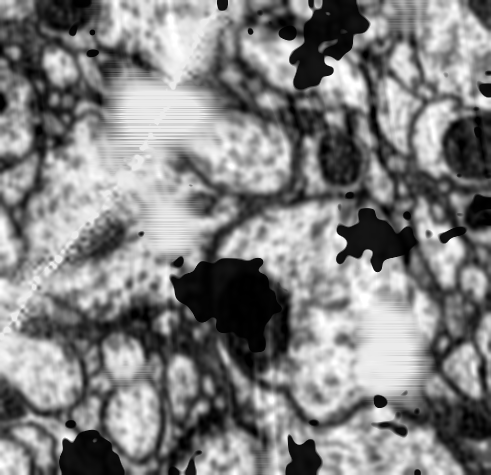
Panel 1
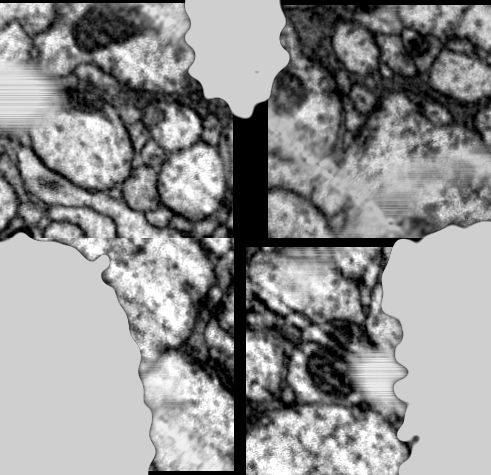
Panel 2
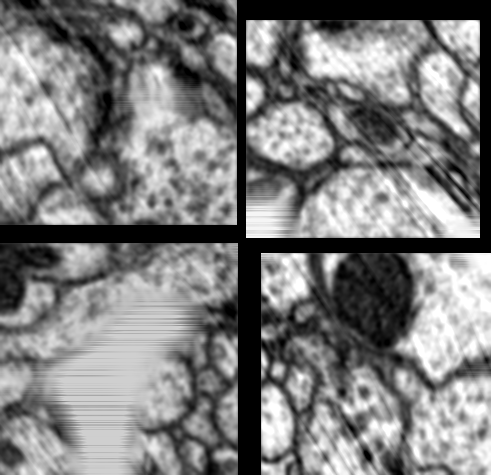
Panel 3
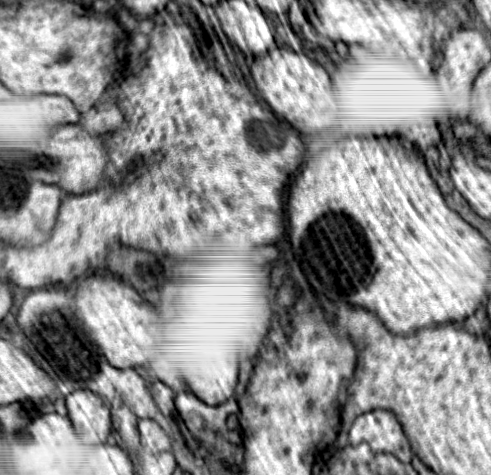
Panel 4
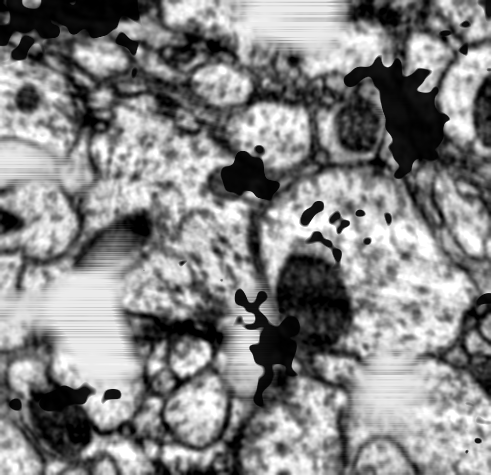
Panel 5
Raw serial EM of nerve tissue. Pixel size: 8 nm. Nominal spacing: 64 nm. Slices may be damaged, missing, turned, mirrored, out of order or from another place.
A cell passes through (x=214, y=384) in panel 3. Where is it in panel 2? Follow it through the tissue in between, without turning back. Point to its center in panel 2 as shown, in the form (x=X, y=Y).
(x=152, y=154)

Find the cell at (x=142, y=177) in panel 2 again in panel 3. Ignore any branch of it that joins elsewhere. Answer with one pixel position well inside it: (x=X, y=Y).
(x=200, y=423)

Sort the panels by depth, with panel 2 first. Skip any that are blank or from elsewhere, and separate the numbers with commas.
2, 1, 5, 4, 3

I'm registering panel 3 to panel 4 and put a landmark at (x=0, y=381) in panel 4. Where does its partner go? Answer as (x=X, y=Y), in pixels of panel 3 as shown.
(x=26, y=461)

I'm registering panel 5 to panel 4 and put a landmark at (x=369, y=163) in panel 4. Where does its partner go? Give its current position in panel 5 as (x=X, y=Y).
(x=344, y=197)

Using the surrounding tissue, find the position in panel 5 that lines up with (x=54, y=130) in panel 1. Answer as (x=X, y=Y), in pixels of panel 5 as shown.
(x=97, y=118)

